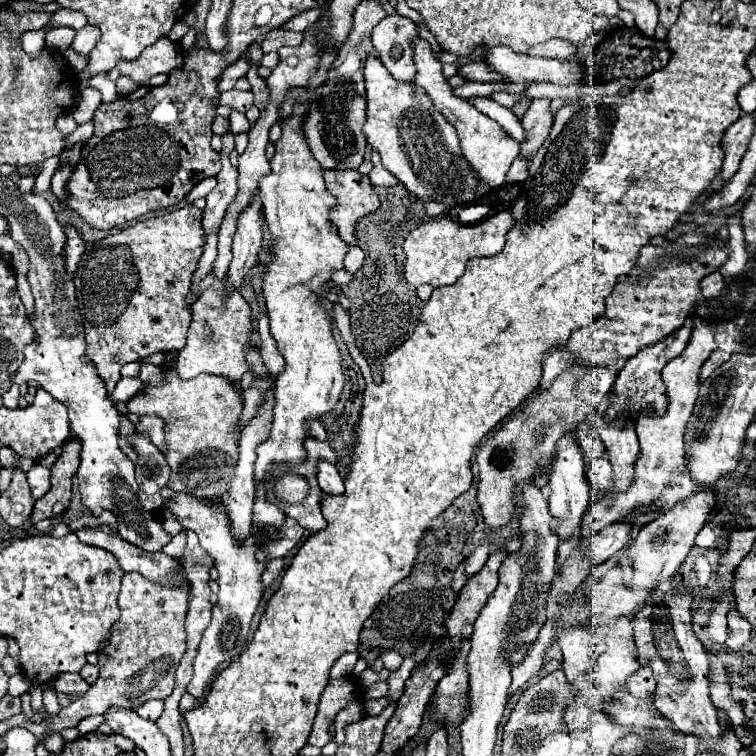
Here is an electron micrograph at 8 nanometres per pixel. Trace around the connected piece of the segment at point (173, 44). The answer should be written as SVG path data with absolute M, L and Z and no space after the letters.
M161 37L155 45L149 45L135 61L121 61L117 67L121 75L127 75L137 85L143 85L149 77L157 73L169 73L183 63L183 55L177 47L177 41Z

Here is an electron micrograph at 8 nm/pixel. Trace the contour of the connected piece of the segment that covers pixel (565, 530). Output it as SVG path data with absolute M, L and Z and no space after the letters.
M565 433L565 437L557 443L557 455L555 455L555 461L551 465L549 487L551 487L551 493L549 493L547 501L549 501L549 513L553 515L553 521L551 521L553 533L557 533L557 537L561 541L581 537L579 521L583 519L583 513L585 513L587 505L591 503L591 487L589 487L589 481L585 477L583 451L575 443L571 433Z

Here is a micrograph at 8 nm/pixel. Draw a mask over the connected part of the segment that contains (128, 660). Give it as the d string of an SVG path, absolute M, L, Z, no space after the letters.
M125 573L123 587L119 593L119 609L121 609L121 621L117 623L115 631L115 643L111 641L109 651L99 653L99 679L97 683L81 695L77 701L73 701L69 707L63 707L59 715L47 719L47 731L45 735L37 737L37 743L45 743L45 739L51 733L61 733L63 729L77 727L79 721L91 717L91 715L105 715L111 707L121 709L137 709L149 699L165 699L171 695L171 689L175 687L175 669L185 653L185 617L187 617L187 605L189 605L189 593L187 589L171 589L171 585L153 585L153 581L147 581L139 573Z

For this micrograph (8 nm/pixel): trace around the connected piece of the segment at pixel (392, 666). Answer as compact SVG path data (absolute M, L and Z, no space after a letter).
M383 651L379 657L383 659L383 663L385 663L385 667L389 671L397 671L401 667L401 663L403 663L403 657L397 651Z

